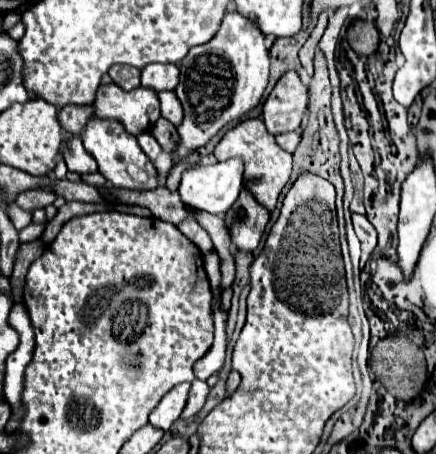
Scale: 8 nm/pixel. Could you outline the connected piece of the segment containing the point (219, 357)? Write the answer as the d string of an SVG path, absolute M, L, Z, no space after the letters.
M217 296L217 306L215 306L215 342L209 348L209 352L195 362L193 370L199 380L207 380L211 374L217 374L225 362L225 348L227 348L227 336L225 336L225 326L227 326L227 316L221 310L221 296Z

